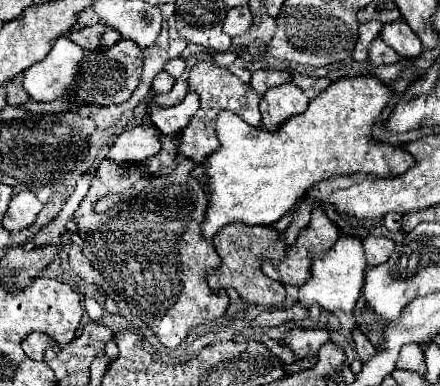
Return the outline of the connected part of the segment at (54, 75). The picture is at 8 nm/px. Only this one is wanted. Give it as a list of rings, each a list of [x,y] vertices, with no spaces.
[[[59,36],[51,52],[35,66],[23,72],[23,88],[37,102],[65,98],[77,80],[81,48],[65,36]]]

